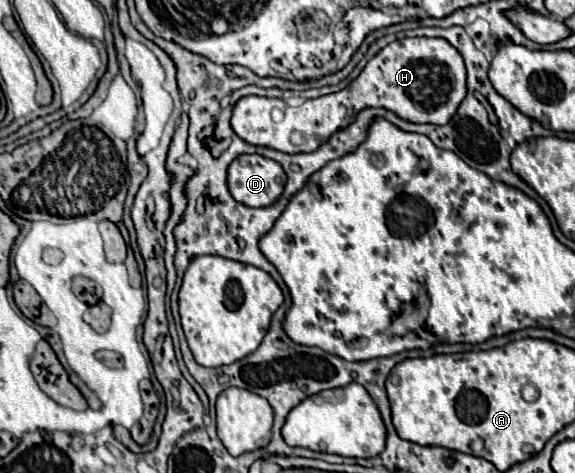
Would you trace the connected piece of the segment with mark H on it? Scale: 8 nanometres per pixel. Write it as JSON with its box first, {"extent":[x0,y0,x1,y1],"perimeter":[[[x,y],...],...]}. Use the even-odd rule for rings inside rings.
{"extent":[232,37,466,153],"perimeter":[[[404,37],[402,41],[392,41],[384,49],[380,49],[362,69],[362,73],[342,91],[322,95],[316,99],[306,99],[298,107],[290,107],[284,99],[276,97],[258,97],[258,95],[246,95],[234,103],[232,111],[232,129],[238,137],[252,145],[264,145],[272,147],[284,153],[310,153],[316,151],[318,145],[328,141],[332,133],[346,127],[356,119],[356,113],[364,107],[384,107],[394,111],[398,117],[412,121],[412,123],[432,123],[432,125],[446,125],[450,117],[456,113],[458,105],[466,97],[466,67],[462,55],[440,37]],[[298,131],[302,133],[302,145],[292,145],[290,135]]]}

